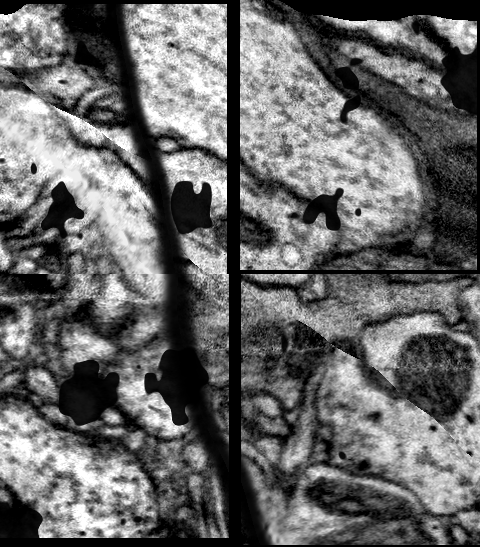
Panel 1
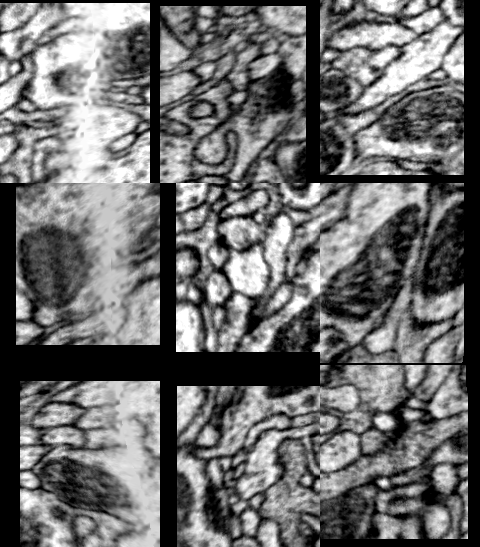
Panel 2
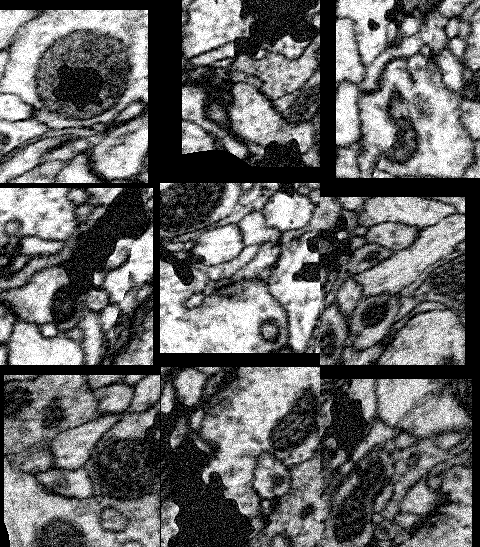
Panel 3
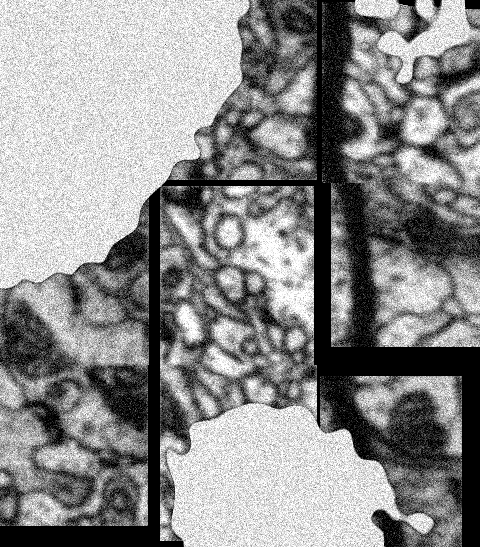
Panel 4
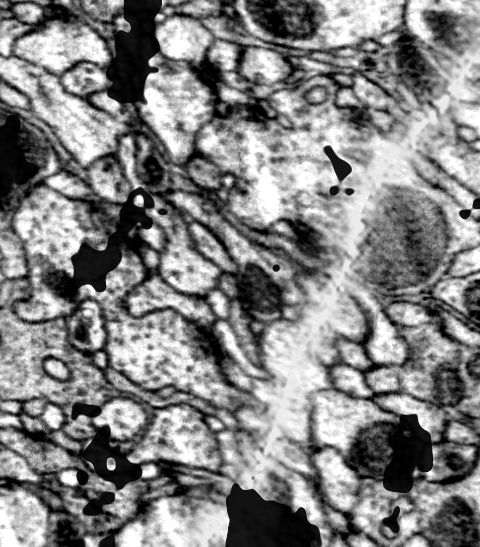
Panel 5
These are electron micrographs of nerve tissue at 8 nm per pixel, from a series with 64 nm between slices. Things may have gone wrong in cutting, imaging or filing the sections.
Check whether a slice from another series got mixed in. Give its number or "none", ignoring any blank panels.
1

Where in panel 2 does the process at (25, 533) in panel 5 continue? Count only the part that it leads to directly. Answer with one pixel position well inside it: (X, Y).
(435, 519)

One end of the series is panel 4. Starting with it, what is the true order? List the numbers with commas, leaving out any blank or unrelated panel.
4, 2, 3, 5

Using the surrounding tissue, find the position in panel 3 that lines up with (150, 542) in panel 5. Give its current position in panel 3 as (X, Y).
(254, 122)

